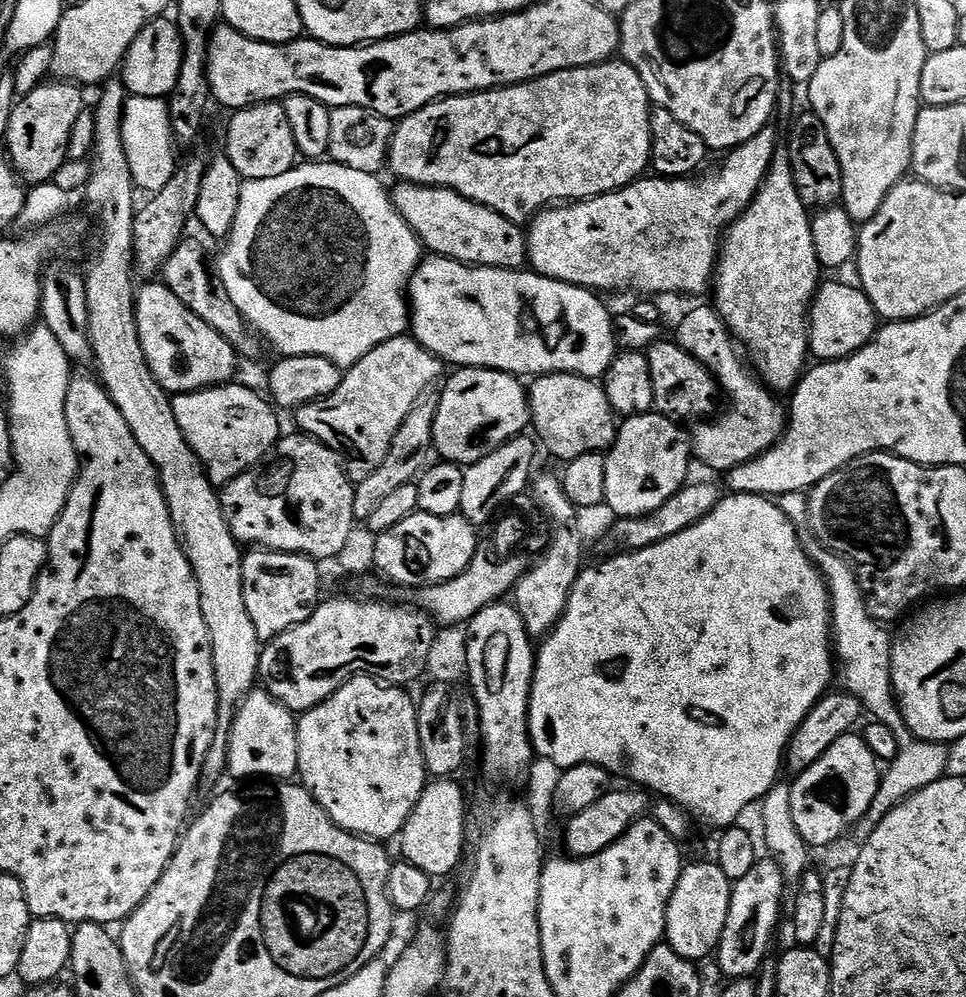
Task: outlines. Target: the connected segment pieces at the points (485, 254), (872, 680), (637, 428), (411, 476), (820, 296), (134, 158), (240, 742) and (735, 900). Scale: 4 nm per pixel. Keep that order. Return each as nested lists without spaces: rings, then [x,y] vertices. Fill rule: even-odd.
[[[403,182],[395,186],[397,188],[390,192],[393,206],[429,253],[477,268],[520,270],[528,264],[528,237],[521,225],[511,224],[502,214],[476,204],[449,188]]]
[[[803,492],[786,494],[779,497],[780,509],[790,518],[796,527],[800,545],[804,552],[812,559],[813,564],[820,570],[824,582],[828,586],[828,594],[832,597],[832,634],[834,637],[834,656],[838,661],[838,680],[842,683],[843,691],[860,699],[865,713],[875,723],[886,726],[894,740],[898,743],[898,754],[889,761],[887,768],[881,775],[878,794],[874,796],[870,809],[856,824],[852,831],[857,843],[868,841],[870,834],[877,829],[879,822],[904,800],[908,800],[918,790],[933,785],[947,775],[950,749],[945,744],[930,743],[920,740],[906,726],[900,706],[896,702],[896,692],[892,688],[892,641],[891,633],[882,627],[879,621],[873,619],[865,604],[864,591],[856,581],[856,573],[848,561],[835,556],[816,541],[816,535],[810,528],[808,517],[808,496]]]
[[[653,410],[643,412],[641,416],[627,417],[619,425],[616,440],[606,453],[606,498],[604,504],[612,507],[613,517],[631,518],[645,516],[661,508],[679,488],[684,487],[688,476],[688,463],[693,463],[694,453],[689,437],[679,423],[669,420]]]
[[[432,394],[421,396],[419,402],[406,414],[406,422],[398,426],[398,434],[394,434],[394,442],[390,442],[390,450],[378,466],[378,470],[371,472],[365,480],[359,481],[355,485],[354,494],[354,514],[357,521],[366,522],[374,510],[378,510],[388,495],[394,494],[398,486],[406,486],[413,483],[423,473],[426,465],[429,463],[428,455],[433,455],[432,435],[434,434],[434,418],[436,417],[437,397]],[[428,460],[428,461],[427,461]]]
[[[824,282],[816,289],[808,317],[808,346],[817,361],[845,360],[871,344],[878,331],[878,317],[870,298],[863,288],[852,284]]]
[[[129,96],[124,106],[124,121],[122,122],[122,142],[126,150],[126,158],[130,162],[130,172],[133,185],[144,194],[155,194],[170,182],[178,167],[174,154],[172,127],[170,126],[167,103],[158,98],[142,98]]]
[[[253,690],[236,711],[236,722],[228,742],[228,772],[244,780],[247,776],[271,778],[284,782],[298,772],[298,720],[286,706],[282,706],[267,690]]]
[[[771,858],[757,859],[754,870],[746,878],[735,881],[730,898],[730,914],[726,914],[726,926],[722,930],[720,947],[714,953],[714,961],[724,978],[752,978],[765,966],[764,955],[772,944],[772,935],[780,924],[780,903],[786,897],[782,870]]]

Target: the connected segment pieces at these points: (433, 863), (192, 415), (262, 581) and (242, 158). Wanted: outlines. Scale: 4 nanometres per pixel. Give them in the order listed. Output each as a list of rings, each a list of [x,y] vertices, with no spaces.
[[[436,778],[425,784],[410,818],[404,823],[398,843],[407,863],[418,866],[427,876],[448,876],[466,856],[466,821],[470,816],[469,801],[464,801],[464,792],[452,778]]]
[[[236,383],[172,396],[174,418],[178,418],[186,442],[190,442],[194,454],[204,463],[208,479],[217,486],[228,484],[243,472],[257,467],[275,449],[282,436],[277,409],[254,389]]]
[[[252,550],[244,556],[244,597],[250,622],[258,630],[258,638],[267,642],[278,638],[286,630],[304,624],[321,603],[320,584],[322,568],[308,556],[293,552],[270,552]]]
[[[269,102],[254,104],[251,108],[242,108],[228,124],[228,161],[238,170],[241,181],[261,180],[262,178],[278,178],[278,174],[286,174],[298,163],[298,153],[294,142],[294,133],[290,130],[290,122],[286,122],[286,110],[283,103]]]

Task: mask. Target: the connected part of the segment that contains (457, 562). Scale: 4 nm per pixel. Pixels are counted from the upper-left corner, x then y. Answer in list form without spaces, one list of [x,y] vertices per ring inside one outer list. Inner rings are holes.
[[[417,510],[410,518],[398,522],[398,526],[377,535],[375,571],[380,571],[386,579],[401,584],[407,590],[445,584],[470,566],[478,550],[476,532],[477,525],[471,524],[459,514],[435,516]]]

